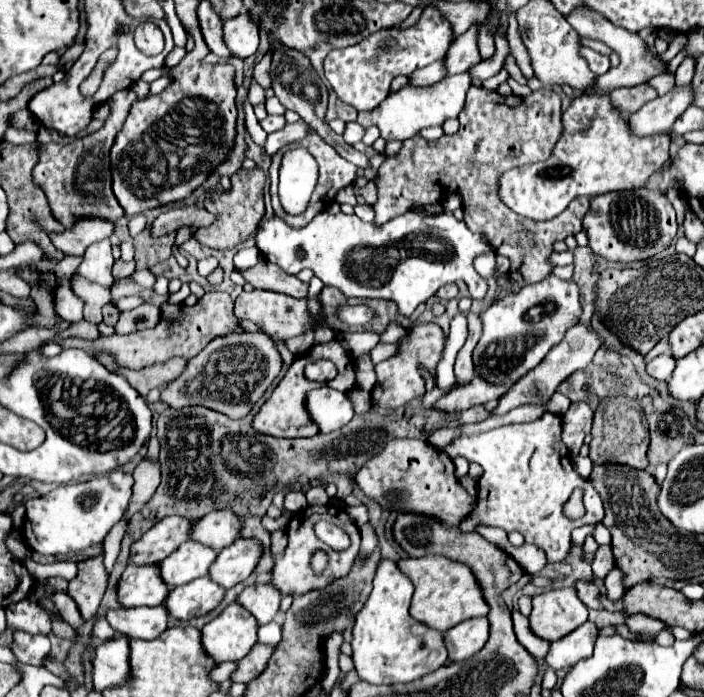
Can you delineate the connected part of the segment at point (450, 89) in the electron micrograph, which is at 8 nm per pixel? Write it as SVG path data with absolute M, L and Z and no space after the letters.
M462 72L458 76L448 76L448 78L440 80L438 84L432 84L426 88L406 84L400 90L390 92L378 108L368 110L368 112L358 112L358 122L364 128L378 126L380 134L386 142L390 142L390 140L402 140L404 142L406 138L416 136L426 126L442 126L444 120L456 118L460 114L460 110L464 108L464 98L466 98L470 84L472 84L470 72Z

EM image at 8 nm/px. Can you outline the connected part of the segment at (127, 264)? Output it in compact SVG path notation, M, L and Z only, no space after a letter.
M116 260L116 262L114 262L114 268L112 268L112 276L114 276L116 280L128 278L128 276L132 276L132 272L135 271L135 266L136 263L134 260Z

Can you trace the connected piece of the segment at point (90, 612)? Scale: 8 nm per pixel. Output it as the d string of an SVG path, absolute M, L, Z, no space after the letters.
M104 550L92 558L78 562L78 574L70 580L68 596L78 604L84 620L94 618L106 590L106 582L108 572L104 568Z

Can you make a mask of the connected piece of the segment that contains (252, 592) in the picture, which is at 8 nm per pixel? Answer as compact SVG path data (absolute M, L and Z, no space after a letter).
M272 584L246 586L242 594L236 598L236 602L242 604L258 620L258 624L268 624L276 616L280 600L282 596Z

